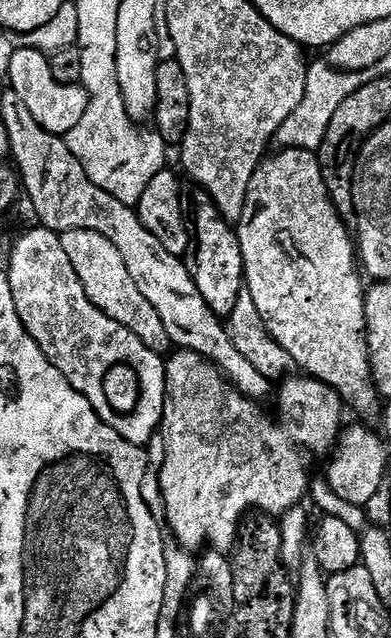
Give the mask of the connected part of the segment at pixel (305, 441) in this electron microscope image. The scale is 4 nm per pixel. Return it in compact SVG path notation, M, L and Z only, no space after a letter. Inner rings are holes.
M181 350L180 352L177 352L177 355L175 355L173 359L171 357L168 359L167 365L171 368L171 374L165 374L165 411L161 417L161 425L159 427L159 436L165 445L165 459L161 465L159 477L161 477L161 502L165 505L166 519L164 518L164 521L167 523L168 533L172 535L178 546L181 546L182 549L190 552L196 552L196 550L204 544L205 538L214 546L214 548L212 548L214 551L232 551L239 541L239 527L242 525L243 519L250 512L260 512L265 516L282 516L288 513L289 510L302 505L303 501L301 501L301 497L309 490L309 474L305 471L305 460L301 456L285 456L285 447L287 447L288 444L293 444L295 449L306 450L309 454L327 453L326 455L328 455L330 451L338 445L339 435L343 430L343 423L341 424L341 410L343 411L341 396L340 394L336 394L330 386L317 381L315 378L308 376L297 376L301 378L286 377L284 381L280 383L282 386L281 395L277 398L277 410L281 413L281 423L276 426L275 423L268 422L268 420L253 407L256 405L254 405L250 399L246 398L241 393L238 393L227 381L225 375L222 374L212 362L208 362L206 358L202 358L201 355L192 354L189 350ZM233 442L273 443L270 444L268 450L265 446L233 446Z

